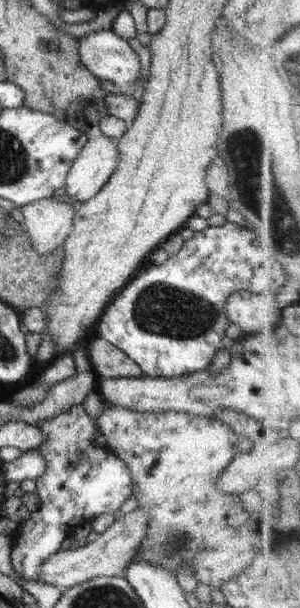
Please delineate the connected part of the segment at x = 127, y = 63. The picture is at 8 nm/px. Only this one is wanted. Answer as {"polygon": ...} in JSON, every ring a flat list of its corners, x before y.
{"polygon":[[102,29,78,39,80,61,97,77,103,81,109,80,113,86,123,88,121,95,129,95,126,88,138,80,141,70,139,57,129,45,129,41,117,36,112,29]]}

